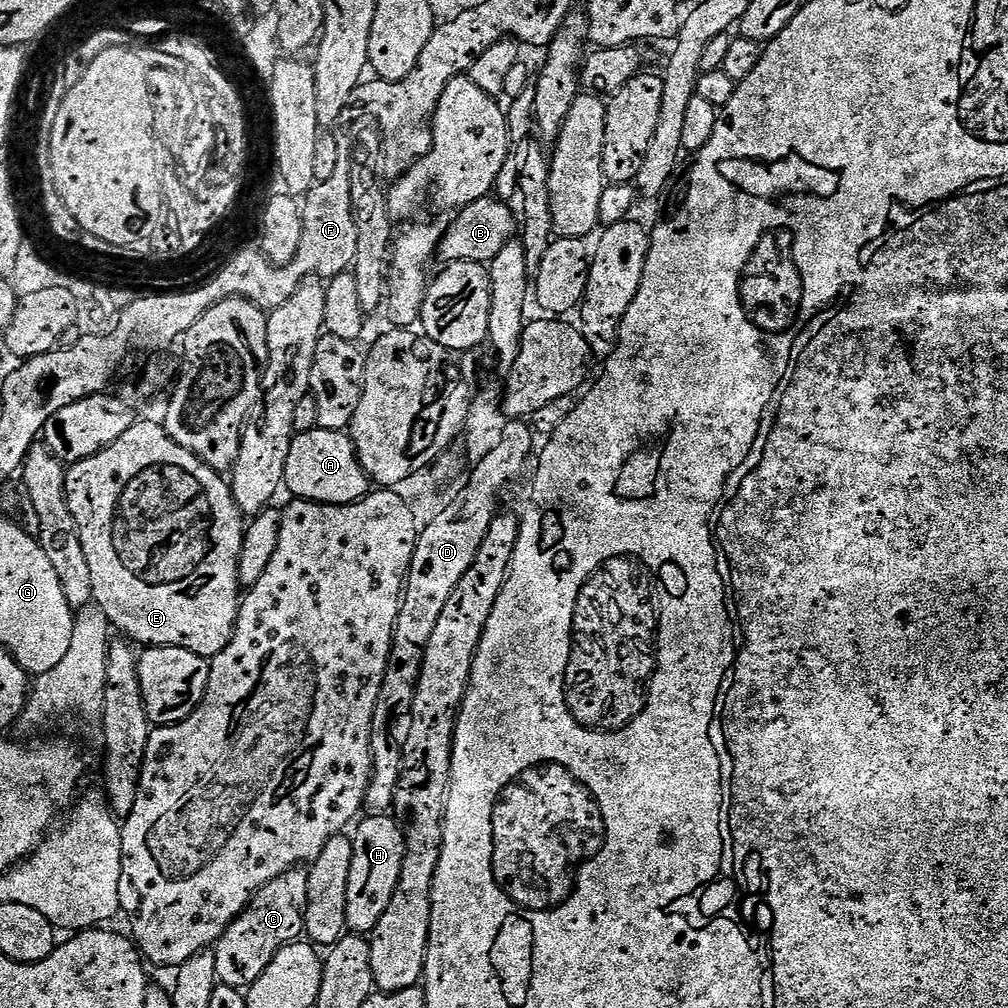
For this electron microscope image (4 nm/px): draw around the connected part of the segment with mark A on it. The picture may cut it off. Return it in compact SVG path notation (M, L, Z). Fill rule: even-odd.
M313 426L309 432L300 430L293 436L290 458L286 460L283 487L289 488L295 499L312 500L316 504L355 504L357 500L363 500L369 495L368 484L370 476L361 464L361 458L356 453L356 443L347 431Z

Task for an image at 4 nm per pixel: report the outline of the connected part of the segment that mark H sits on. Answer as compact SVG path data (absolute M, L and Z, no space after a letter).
M372 814L367 817L369 820L361 819L354 828L356 836L351 837L354 862L350 870L346 916L348 918L348 928L356 934L370 934L374 931L382 918L382 914L386 914L402 878L404 859L408 856L408 841L405 829L403 827L399 828L390 817L391 815L388 814Z

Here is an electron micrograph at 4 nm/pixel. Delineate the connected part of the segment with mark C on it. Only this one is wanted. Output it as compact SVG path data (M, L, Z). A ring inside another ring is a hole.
M300 866L256 892L248 909L225 930L222 938L214 945L217 981L231 988L251 988L287 944L299 941L305 935L304 915L307 906L308 873Z

